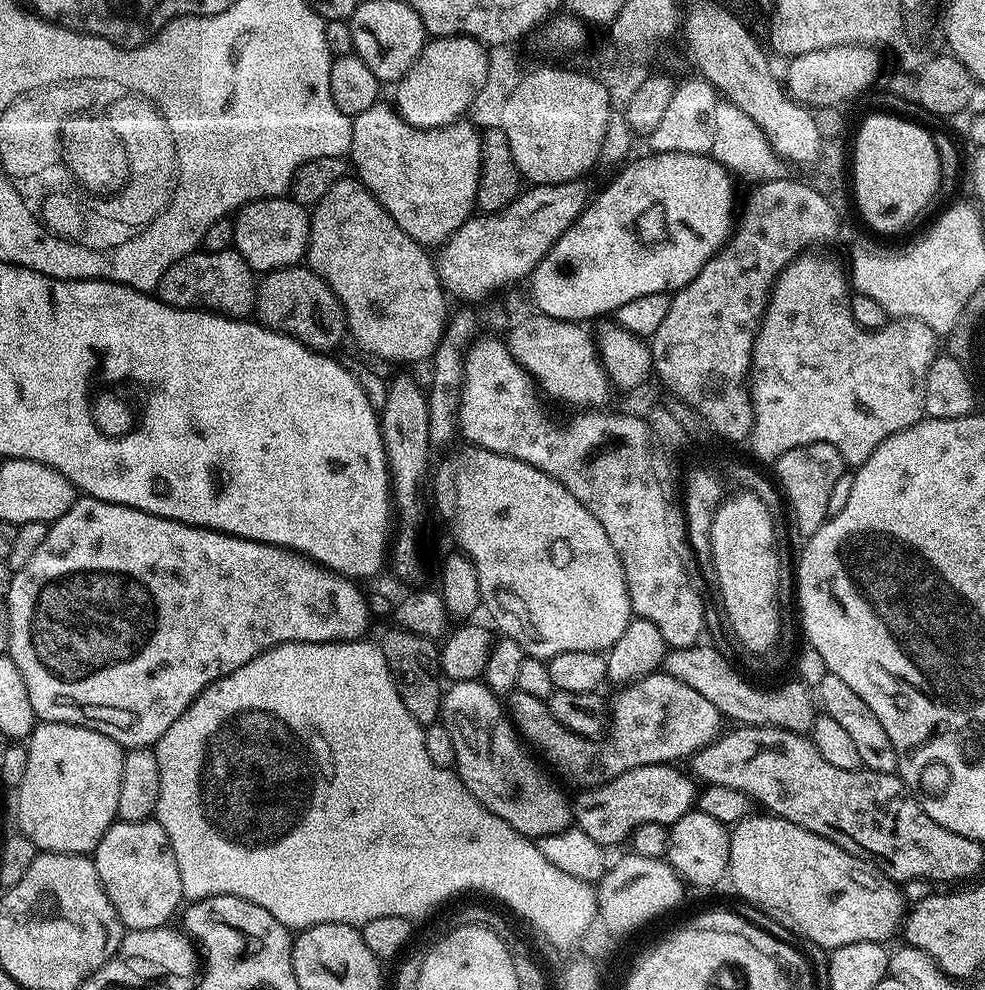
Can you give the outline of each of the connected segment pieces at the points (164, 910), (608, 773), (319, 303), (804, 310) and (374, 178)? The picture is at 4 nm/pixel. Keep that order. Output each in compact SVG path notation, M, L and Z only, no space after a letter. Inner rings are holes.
M155 819L142 822L117 822L111 824L102 838L102 842L94 853L94 863L98 870L98 878L106 890L106 898L114 906L120 923L128 930L154 930L163 928L169 923L172 915L179 913L185 899L182 890L182 878L178 874L178 862L174 858L174 850L170 846L170 838L166 838L166 830L157 824Z
M663 670L644 676L619 692L622 693L610 704L612 744L600 744L604 742L599 739L587 740L566 730L566 726L562 726L550 714L547 703L530 698L530 694L509 692L506 711L525 745L535 749L539 759L561 781L580 784L576 786L581 789L605 784L607 780L618 778L631 768L641 768L647 764L672 764L683 756L684 759L690 758L698 750L715 743L717 736L721 735L720 711L707 698L702 698L698 690L686 686L686 682L678 682L678 678L669 676Z
M307 266L280 268L274 272L274 290L268 290L266 302L262 302L262 308L256 308L254 316L265 328L281 332L284 336L294 338L308 348L325 354L331 353L333 351L331 348L338 347L343 342L344 336L346 340L348 332L348 319L339 298L334 294L334 290L330 290L328 283Z
M813 255L802 256L782 272L779 279L776 280L775 287L772 288L768 309L764 312L764 318L760 323L755 348L752 351L752 371L750 373L752 409L755 416L750 445L752 444L752 452L758 459L774 462L782 454L786 454L786 450L794 450L798 446L806 446L807 444L826 442L839 450L845 465L858 466L862 462L866 462L866 458L870 458L870 454L874 454L874 450L878 450L878 446L882 446L882 442L886 442L886 438L890 438L890 434L898 434L898 430L906 430L919 420L925 419L926 374L930 374L930 366L938 355L938 349L936 349L938 333L930 326L926 326L926 322L899 318L889 319L888 323L883 324L880 328L871 330L860 328L858 322L854 322L850 280L845 269L843 272L838 265L814 260L811 256Z
M377 102L374 106L370 106L370 110L364 110L362 114L352 117L352 150L350 153L350 164L354 169L355 179L364 184L366 190L370 190L370 194L374 194L374 198L386 210L386 214L390 214L390 218L394 218L394 222L398 222L400 229L410 238L414 238L414 242L425 246L433 246L432 244L442 246L470 219L476 208L476 191L478 190L478 182L480 181L480 132L466 124L468 122L457 122L445 125L442 128L420 131L419 128L414 128L405 123L391 103L384 103L385 102Z

